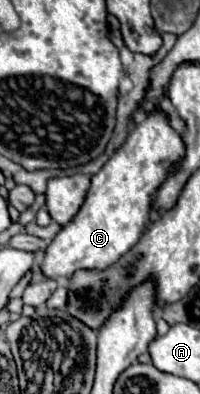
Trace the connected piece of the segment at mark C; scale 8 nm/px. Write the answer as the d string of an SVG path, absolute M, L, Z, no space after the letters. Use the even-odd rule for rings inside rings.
M162 111L146 115L142 123L130 131L126 143L104 163L98 175L92 177L90 189L78 213L58 231L44 251L40 271L46 279L70 279L80 269L108 269L128 249L132 249L144 233L148 211L156 187L164 181L164 167L180 159L180 135L168 125Z

